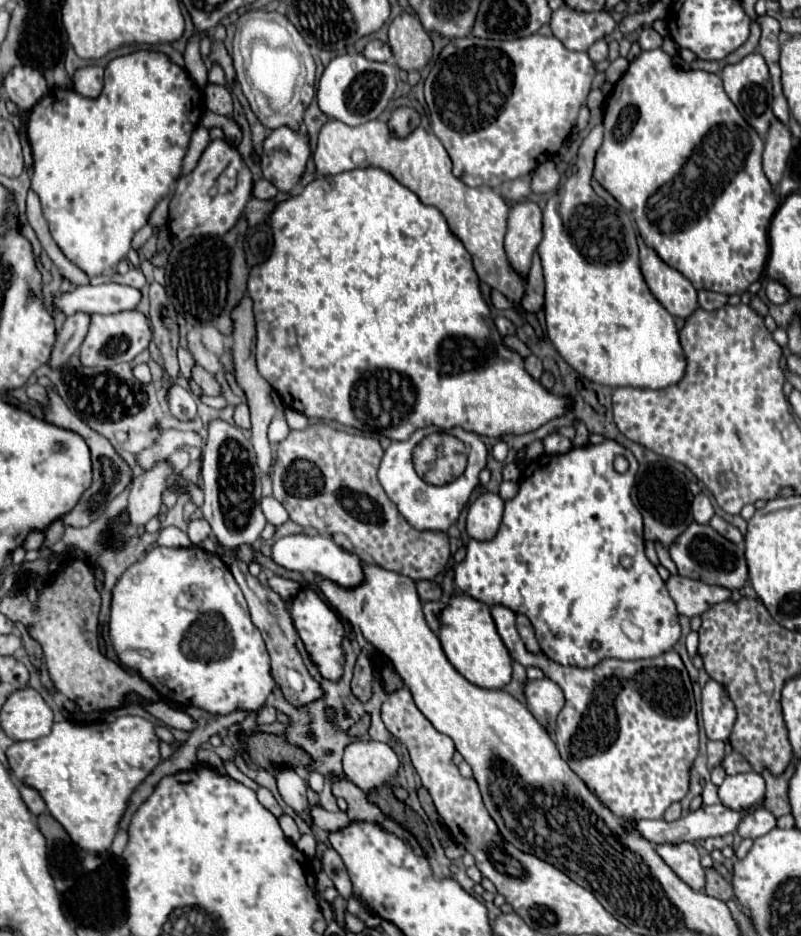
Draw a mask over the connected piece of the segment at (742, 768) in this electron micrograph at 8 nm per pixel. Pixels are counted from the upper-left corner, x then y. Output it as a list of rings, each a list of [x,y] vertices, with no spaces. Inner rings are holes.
[[[735,751],[729,753],[729,755],[725,755],[725,759],[721,761],[721,767],[725,769],[727,775],[737,775],[737,773],[751,771],[751,765],[739,753],[735,753]]]

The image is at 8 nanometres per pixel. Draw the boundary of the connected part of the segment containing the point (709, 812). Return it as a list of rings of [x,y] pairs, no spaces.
[[[723,803],[719,805],[703,805],[689,815],[667,823],[663,819],[637,821],[637,829],[641,835],[653,843],[679,843],[679,841],[701,841],[707,837],[717,837],[725,833],[735,833],[737,823],[749,811],[729,811]]]

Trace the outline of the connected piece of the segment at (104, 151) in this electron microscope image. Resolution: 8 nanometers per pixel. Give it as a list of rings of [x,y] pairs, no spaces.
[[[153,51],[113,59],[105,69],[105,87],[97,99],[81,97],[71,89],[51,89],[29,111],[27,137],[35,161],[31,189],[41,199],[53,241],[89,277],[115,271],[117,263],[129,253],[133,235],[147,223],[153,207],[173,189],[189,137],[203,111],[203,91],[191,81],[189,73]]]

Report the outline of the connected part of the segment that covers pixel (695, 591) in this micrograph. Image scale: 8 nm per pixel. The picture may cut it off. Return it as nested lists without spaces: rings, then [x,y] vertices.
[[[671,575],[667,581],[667,589],[677,605],[677,611],[689,619],[695,615],[703,615],[709,607],[727,601],[731,595],[729,589],[707,585],[697,579],[687,579],[681,575]]]

